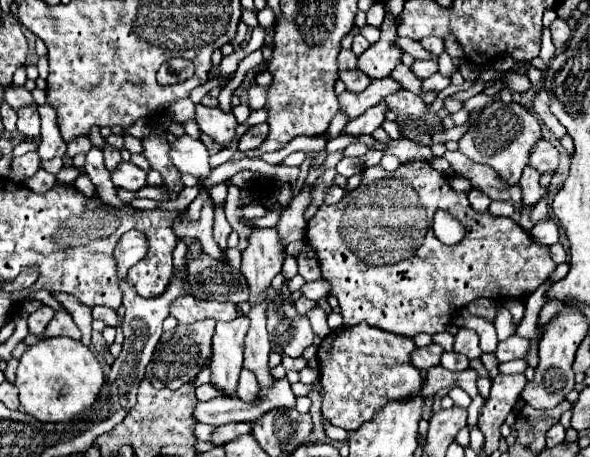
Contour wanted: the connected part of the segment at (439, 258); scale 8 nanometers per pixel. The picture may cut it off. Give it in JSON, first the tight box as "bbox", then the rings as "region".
{"bbox":[307,161,557,337],"region":[[[427,161],[403,163],[395,171],[395,179],[403,179],[403,183],[411,183],[411,187],[415,187],[419,207],[423,207],[423,215],[427,215],[427,219],[433,219],[437,209],[447,209],[465,225],[467,233],[461,243],[445,245],[433,235],[433,227],[427,227],[427,239],[419,243],[419,251],[415,251],[415,255],[407,255],[407,259],[359,263],[347,247],[339,247],[339,231],[325,229],[331,227],[331,211],[339,211],[339,205],[321,205],[307,225],[307,239],[319,259],[343,257],[343,267],[321,267],[321,277],[331,283],[331,293],[339,299],[339,305],[345,311],[345,327],[367,323],[401,337],[443,333],[449,327],[453,313],[467,307],[471,301],[479,297],[525,301],[555,271],[557,263],[551,259],[547,245],[535,243],[531,233],[511,217],[475,211],[467,193],[455,191],[447,183],[447,177]]]}

